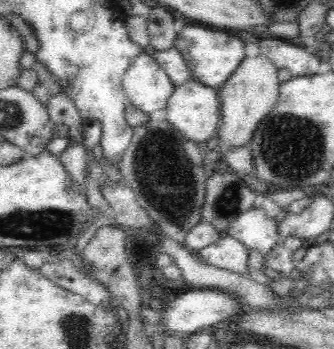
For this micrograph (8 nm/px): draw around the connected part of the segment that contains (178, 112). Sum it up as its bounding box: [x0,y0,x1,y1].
[164,79,220,143]

